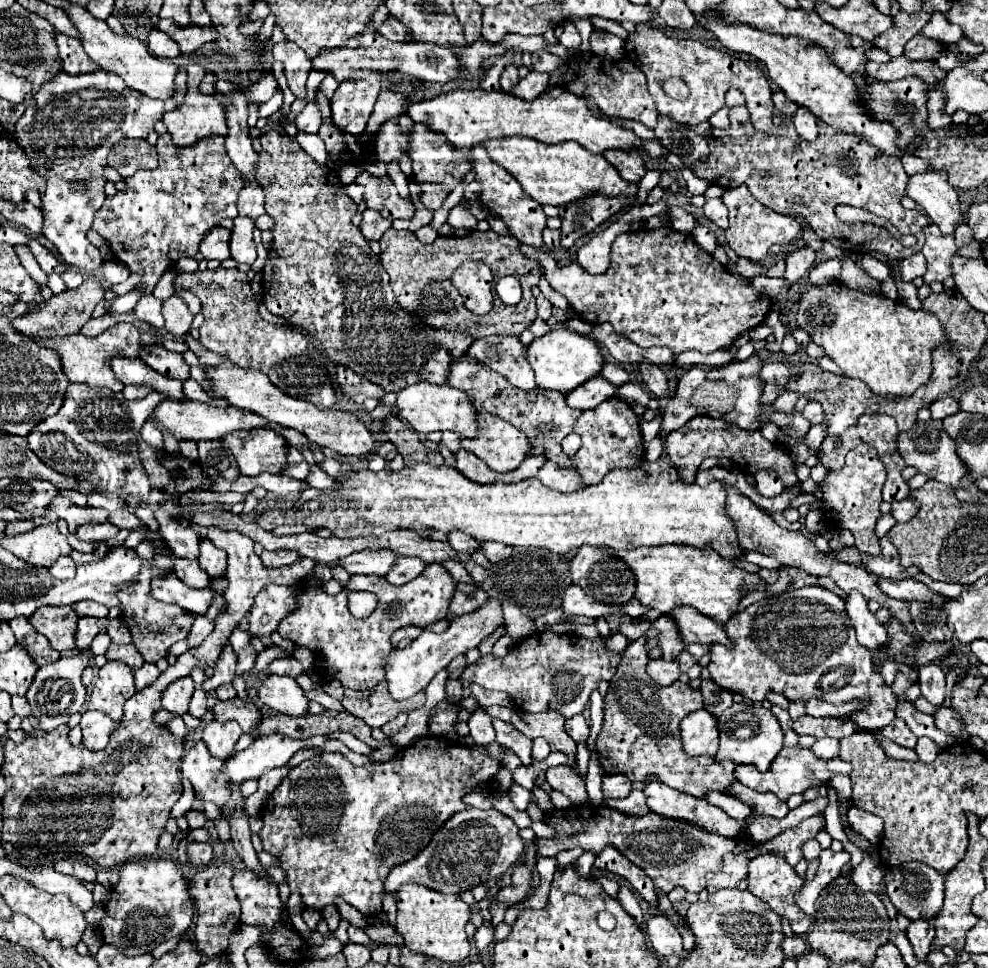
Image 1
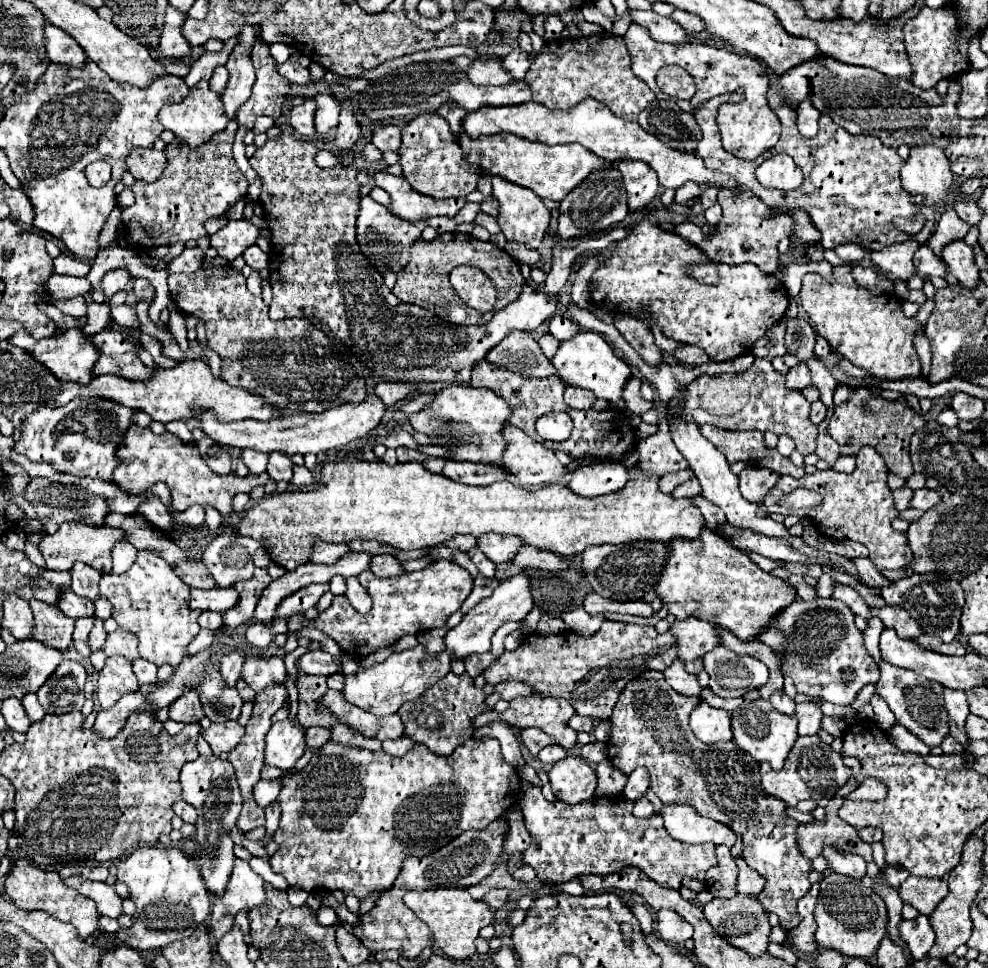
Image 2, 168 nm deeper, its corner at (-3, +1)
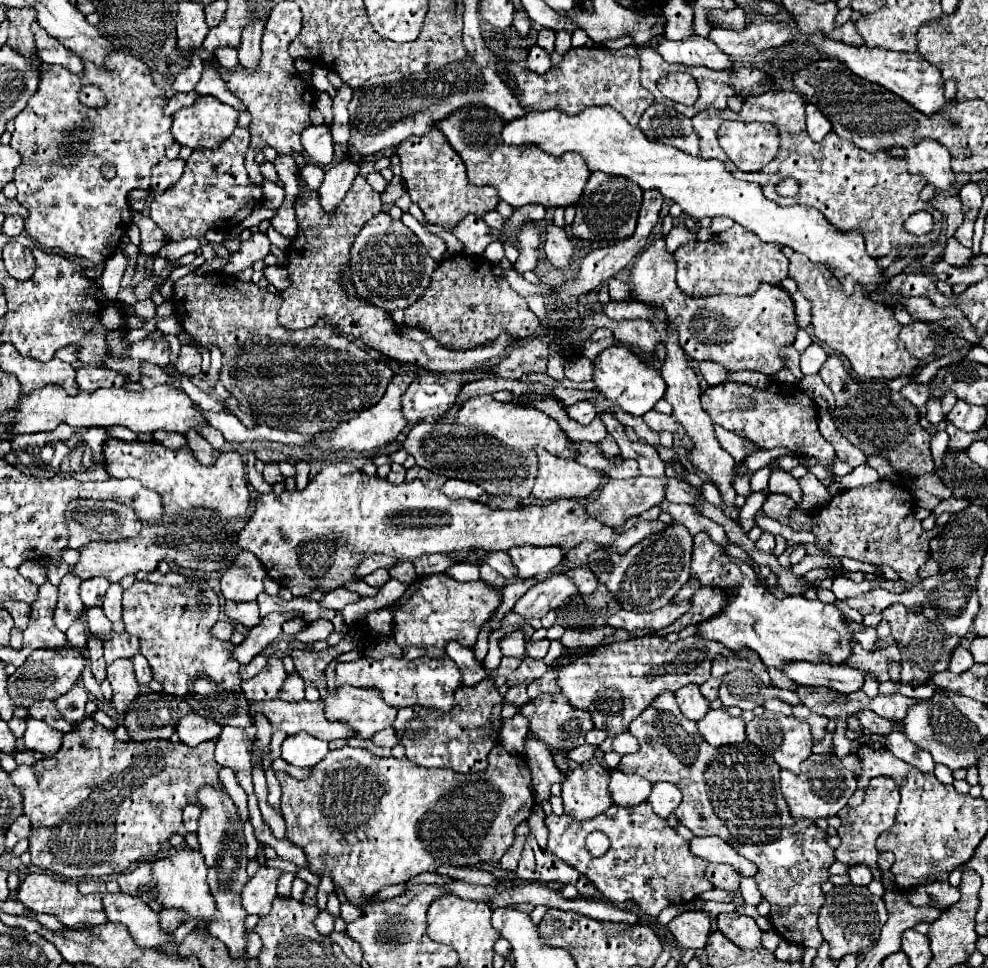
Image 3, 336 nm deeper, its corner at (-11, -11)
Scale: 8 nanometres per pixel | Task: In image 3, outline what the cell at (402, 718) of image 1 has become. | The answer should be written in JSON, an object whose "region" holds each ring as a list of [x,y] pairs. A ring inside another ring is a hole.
{"region":[[[388,727],[388,729],[382,729],[380,733],[376,733],[376,735],[372,737],[372,743],[378,745],[378,747],[384,747],[384,749],[392,749],[392,747],[398,743],[398,737],[396,737],[394,729]]]}

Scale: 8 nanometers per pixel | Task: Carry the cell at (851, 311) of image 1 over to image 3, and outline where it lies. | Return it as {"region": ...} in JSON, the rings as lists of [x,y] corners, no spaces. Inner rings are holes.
{"region":[[[794,253],[790,257],[788,277],[796,281],[798,291],[812,303],[814,335],[830,349],[848,357],[852,369],[860,377],[896,379],[900,375],[916,373],[918,361],[906,351],[904,343],[898,339],[902,325],[894,319],[894,311],[888,305],[868,301],[858,287],[852,297],[846,297],[842,283],[826,265],[812,263],[808,257],[800,253]]]}

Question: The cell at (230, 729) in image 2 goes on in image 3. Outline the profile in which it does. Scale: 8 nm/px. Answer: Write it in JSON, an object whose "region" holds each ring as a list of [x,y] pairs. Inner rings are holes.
{"region":[[[254,725],[248,729],[224,727],[216,743],[216,761],[220,765],[234,769],[240,787],[248,795],[248,801],[256,799],[254,787],[252,787],[252,765],[250,765],[250,751],[252,751],[254,737],[256,737]]]}

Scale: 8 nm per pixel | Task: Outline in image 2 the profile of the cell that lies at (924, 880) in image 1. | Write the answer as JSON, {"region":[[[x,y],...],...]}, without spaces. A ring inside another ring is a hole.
{"region":[[[908,877],[900,887],[898,895],[904,903],[910,903],[922,915],[930,915],[936,905],[946,897],[948,885],[944,879],[928,879],[928,877]]]}

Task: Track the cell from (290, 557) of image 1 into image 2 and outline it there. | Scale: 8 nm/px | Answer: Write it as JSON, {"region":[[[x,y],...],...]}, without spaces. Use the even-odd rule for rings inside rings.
{"region":[[[316,541],[316,545],[312,545],[312,557],[310,563],[334,563],[338,557],[342,557],[344,553],[348,553],[348,545],[346,543],[326,543],[326,541]]]}

